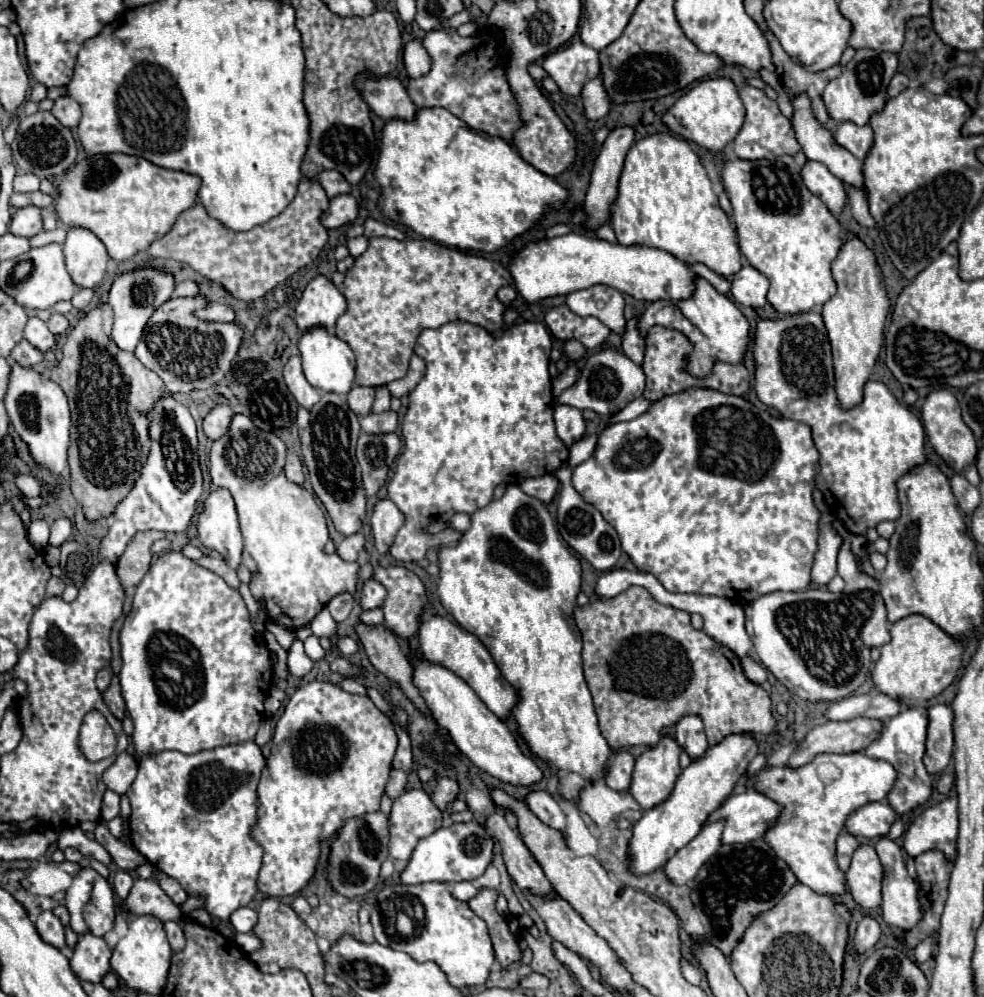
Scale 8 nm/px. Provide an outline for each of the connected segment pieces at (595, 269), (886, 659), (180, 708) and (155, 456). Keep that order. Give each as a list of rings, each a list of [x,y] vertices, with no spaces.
[[[580,233],[560,235],[550,241],[534,241],[514,257],[508,269],[514,277],[516,289],[530,303],[554,295],[568,295],[572,291],[588,289],[600,283],[614,287],[620,293],[628,293],[640,301],[684,301],[694,295],[698,279],[698,275],[684,261],[666,251],[640,245],[612,245],[604,239],[592,239]]]
[[[910,615],[896,621],[890,629],[892,639],[880,647],[880,659],[872,669],[876,691],[902,701],[906,707],[916,707],[940,695],[960,669],[964,645],[936,627],[922,615]]]
[[[168,551],[162,557],[154,559],[154,563],[150,565],[142,583],[136,589],[132,611],[128,613],[124,627],[120,631],[120,645],[122,645],[122,661],[124,661],[122,671],[120,671],[120,685],[122,685],[122,697],[126,701],[128,713],[134,721],[132,743],[134,743],[136,759],[140,759],[144,755],[156,755],[160,751],[172,751],[172,749],[192,755],[192,753],[198,753],[204,749],[214,749],[214,747],[224,747],[224,745],[234,745],[234,743],[244,743],[244,741],[254,739],[254,735],[260,727],[260,721],[262,721],[264,699],[266,699],[266,695],[270,691],[270,683],[272,683],[270,651],[264,647],[262,639],[258,637],[256,629],[252,627],[242,595],[236,589],[232,589],[220,575],[196,565],[182,553],[174,553],[174,551]]]
[[[162,397],[152,411],[150,425],[150,455],[142,469],[140,481],[130,495],[116,507],[114,521],[106,537],[98,545],[102,559],[116,563],[124,553],[126,543],[138,531],[158,529],[164,533],[184,533],[196,513],[196,503],[202,497],[202,469],[198,463],[198,437],[196,423],[190,411],[172,397]]]

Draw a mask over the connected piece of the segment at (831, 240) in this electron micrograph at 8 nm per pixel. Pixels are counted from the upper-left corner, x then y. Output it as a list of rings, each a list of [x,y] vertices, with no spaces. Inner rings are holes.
[[[780,159],[726,161],[722,179],[734,207],[740,251],[754,269],[770,279],[770,305],[782,315],[820,309],[836,293],[830,265],[844,245],[838,219],[806,189],[800,169],[790,169]]]

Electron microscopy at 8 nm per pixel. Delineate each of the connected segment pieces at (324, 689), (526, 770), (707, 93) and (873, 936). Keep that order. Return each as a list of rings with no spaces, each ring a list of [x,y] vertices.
[[[312,681],[312,683],[306,683],[300,689],[296,689],[296,693],[288,701],[288,709],[284,709],[284,715],[276,723],[274,737],[272,737],[272,753],[270,753],[270,757],[266,761],[266,767],[262,769],[262,777],[260,777],[258,791],[256,791],[258,793],[258,819],[256,819],[254,827],[252,827],[252,837],[264,849],[262,867],[260,867],[258,881],[256,881],[258,891],[262,891],[268,897],[296,895],[312,881],[312,877],[316,873],[316,867],[318,867],[318,861],[320,861],[320,841],[330,837],[334,831],[338,831],[344,821],[380,809],[380,797],[384,793],[384,787],[386,787],[386,781],[388,781],[388,775],[390,775],[390,769],[392,769],[392,757],[396,753],[396,745],[398,745],[398,737],[396,737],[396,733],[392,729],[390,719],[378,707],[374,707],[370,697],[346,693],[340,685],[334,685],[330,681]]]
[[[414,659],[414,683],[420,689],[420,695],[424,697],[426,705],[432,709],[434,719],[450,733],[458,749],[480,771],[486,771],[502,783],[510,783],[516,787],[532,787],[542,781],[544,771],[530,755],[520,749],[510,729],[494,713],[490,713],[490,709],[486,709],[478,695],[458,675],[426,659]]]
[[[704,79],[682,95],[664,115],[662,123],[684,139],[692,139],[696,145],[718,153],[722,151],[740,131],[744,123],[744,105],[738,97],[738,91],[730,79]]]
[[[864,917],[864,919],[858,923],[856,933],[854,933],[854,939],[852,939],[856,957],[860,957],[864,951],[872,949],[878,939],[880,939],[880,925],[878,925],[872,917]]]

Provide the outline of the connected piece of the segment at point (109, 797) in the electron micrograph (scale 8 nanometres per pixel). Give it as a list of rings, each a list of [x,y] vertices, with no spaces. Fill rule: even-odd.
[[[106,791],[104,793],[104,801],[102,801],[102,819],[110,821],[120,813],[120,795],[114,791]]]

